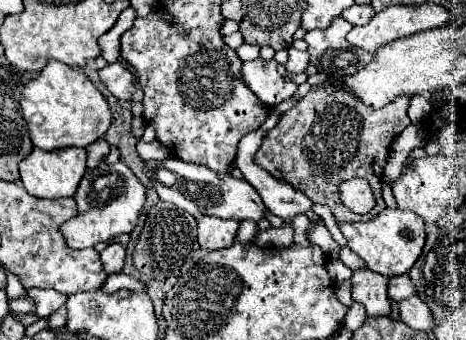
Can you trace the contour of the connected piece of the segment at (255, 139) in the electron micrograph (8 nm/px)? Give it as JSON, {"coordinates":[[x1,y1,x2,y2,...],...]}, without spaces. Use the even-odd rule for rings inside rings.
{"coordinates":[[250,132,246,134,240,144,238,144,238,156,236,156,236,168,244,174,244,180,250,182,256,192,260,194,262,202,266,204,266,208,284,218,290,220,296,214,304,214,306,210,312,208,312,200,308,200,300,190,296,190,294,186,276,180,270,172,266,172,262,166,258,166,254,162,254,154,256,148,260,146,262,138,266,132]]}

